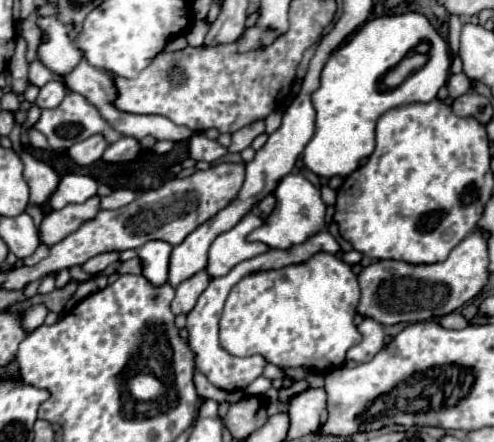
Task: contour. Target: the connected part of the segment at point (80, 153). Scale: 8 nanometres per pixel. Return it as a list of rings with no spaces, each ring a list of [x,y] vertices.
[[[92,135],[90,139],[84,139],[82,143],[76,143],[68,149],[68,155],[78,163],[78,165],[90,165],[98,161],[104,153],[108,143],[104,141],[102,135]]]

